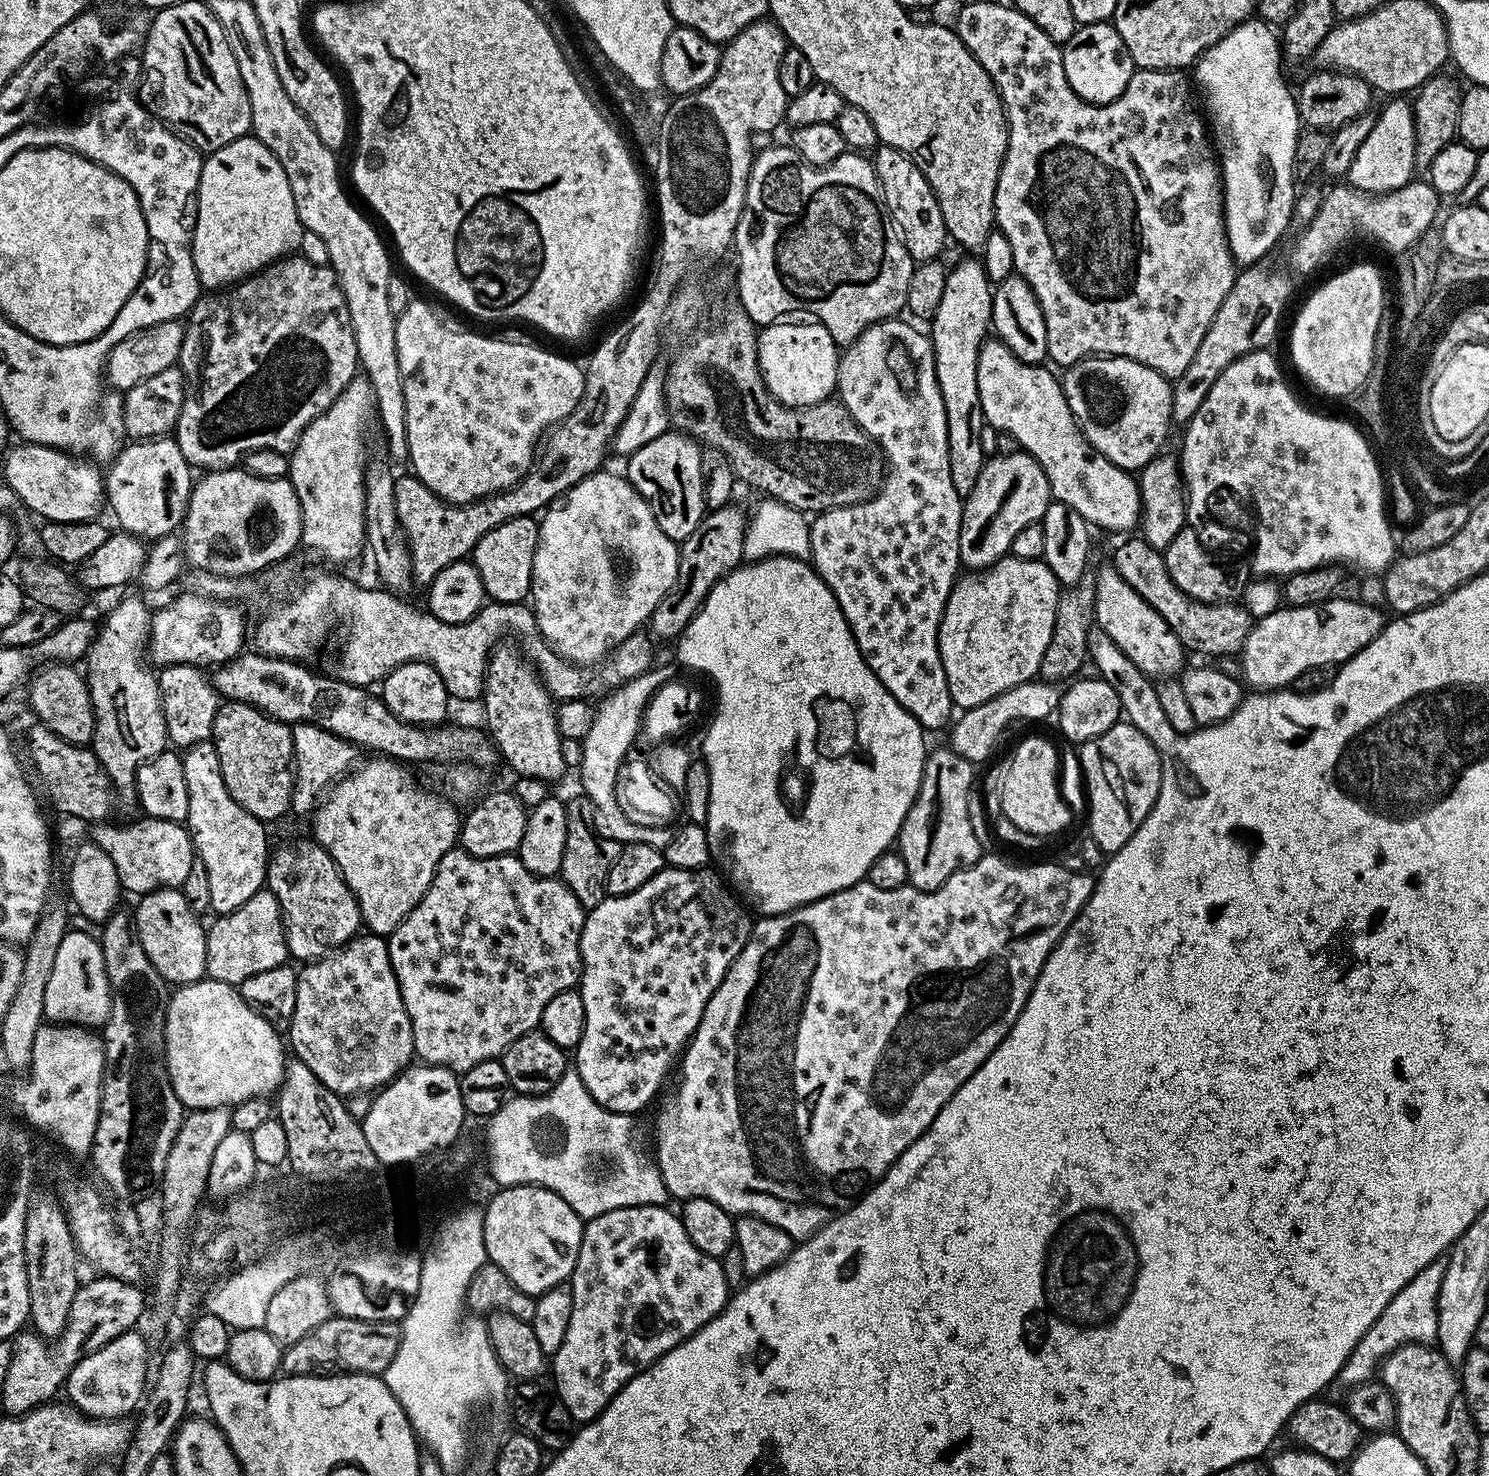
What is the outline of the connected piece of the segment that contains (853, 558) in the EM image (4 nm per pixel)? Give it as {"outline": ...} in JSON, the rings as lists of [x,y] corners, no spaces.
{"outline":[[[904,318],[880,320],[870,325],[854,343],[847,345],[840,356],[840,368],[836,371],[836,386],[838,399],[846,406],[849,416],[855,424],[862,429],[869,441],[877,440],[880,443],[879,451],[886,461],[884,482],[880,485],[879,492],[871,500],[864,500],[860,504],[851,504],[841,508],[831,508],[819,513],[810,524],[810,546],[812,555],[810,563],[816,572],[826,582],[826,586],[834,594],[850,630],[854,634],[854,642],[858,642],[858,650],[862,658],[874,670],[878,682],[886,686],[900,705],[905,708],[915,720],[926,730],[940,728],[947,725],[954,716],[954,705],[950,698],[950,690],[946,686],[946,670],[942,670],[942,658],[938,650],[938,630],[942,622],[942,614],[946,610],[946,602],[950,598],[950,590],[962,572],[960,563],[960,531],[962,530],[962,514],[964,501],[954,490],[954,482],[950,479],[950,450],[946,438],[946,406],[942,404],[942,390],[938,388],[938,374],[934,362],[931,335],[919,332],[915,323],[907,324]]]}

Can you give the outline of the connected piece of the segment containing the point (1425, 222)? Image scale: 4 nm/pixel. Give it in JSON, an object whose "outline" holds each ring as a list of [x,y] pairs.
{"outline":[[[1414,178],[1406,186],[1379,194],[1363,192],[1361,188],[1353,188],[1344,182],[1337,184],[1340,184],[1337,188],[1323,193],[1318,214],[1314,214],[1311,222],[1299,229],[1300,233],[1288,252],[1289,266],[1304,276],[1330,263],[1332,255],[1355,236],[1365,236],[1381,244],[1391,254],[1399,254],[1414,246],[1414,242],[1418,242],[1418,238],[1426,234],[1426,230],[1433,227],[1441,215],[1442,198],[1424,178]]]}

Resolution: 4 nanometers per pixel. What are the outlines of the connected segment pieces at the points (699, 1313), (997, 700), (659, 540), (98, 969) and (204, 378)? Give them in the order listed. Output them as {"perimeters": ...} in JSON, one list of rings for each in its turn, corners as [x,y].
{"perimeters":[[[[638,1205],[636,1207],[610,1210],[609,1213],[604,1213],[600,1217],[595,1217],[585,1223],[584,1237],[580,1243],[580,1249],[576,1255],[576,1265],[574,1266],[574,1270],[572,1271],[570,1277],[570,1287],[572,1290],[572,1313],[570,1314],[570,1326],[566,1326],[566,1338],[562,1338],[562,1346],[558,1346],[558,1350],[554,1353],[551,1353],[550,1356],[550,1376],[551,1379],[556,1379],[556,1388],[554,1387],[555,1395],[559,1396],[560,1401],[564,1403],[566,1410],[568,1413],[570,1413],[573,1421],[575,1421],[577,1425],[583,1426],[587,1424],[589,1420],[596,1420],[599,1418],[599,1416],[602,1414],[602,1410],[606,1410],[606,1406],[612,1399],[616,1397],[618,1390],[622,1390],[622,1386],[626,1383],[627,1380],[634,1378],[640,1372],[644,1371],[645,1368],[649,1368],[649,1366],[651,1366],[654,1361],[656,1361],[658,1358],[662,1358],[670,1350],[674,1350],[674,1346],[678,1346],[680,1343],[682,1343],[682,1341],[687,1340],[689,1336],[696,1335],[696,1331],[698,1331],[699,1328],[710,1323],[713,1318],[718,1316],[720,1311],[724,1309],[724,1307],[728,1304],[730,1289],[728,1287],[728,1283],[726,1282],[726,1278],[724,1277],[723,1263],[721,1263],[717,1257],[710,1256],[707,1252],[703,1252],[702,1249],[700,1249],[698,1246],[694,1246],[694,1242],[686,1234],[684,1224],[681,1222],[679,1215],[677,1215],[675,1211],[672,1213],[670,1209],[671,1207],[668,1206],[660,1207],[658,1205]]],[[[1033,678],[990,698],[990,702],[982,702],[982,706],[965,708],[955,717],[951,725],[953,728],[950,747],[967,760],[973,762],[984,760],[995,750],[996,743],[999,742],[1007,724],[1012,724],[1015,720],[1046,719],[1051,712],[1053,715],[1059,709],[1061,695],[1061,689],[1055,683],[1043,678]]],[[[601,470],[555,501],[539,517],[540,541],[534,550],[530,607],[549,646],[565,660],[596,666],[651,617],[678,578],[680,550],[658,526],[650,506],[623,475]]],[[[67,931],[46,982],[43,1019],[54,1024],[100,1030],[108,1021],[111,1005],[112,987],[106,978],[106,962],[102,958],[99,939],[84,932]]],[[[289,254],[275,260],[267,268],[261,268],[247,280],[239,281],[227,291],[216,290],[211,294],[201,295],[192,311],[188,313],[178,361],[178,367],[184,372],[186,391],[182,402],[182,414],[178,414],[178,422],[174,429],[174,438],[189,464],[200,470],[231,468],[239,465],[243,457],[256,450],[291,453],[299,436],[320,414],[330,410],[334,398],[338,398],[338,394],[342,394],[342,390],[346,390],[349,382],[358,375],[359,362],[358,346],[354,342],[354,330],[350,322],[350,310],[335,270],[328,264],[315,265],[301,254]]]]}

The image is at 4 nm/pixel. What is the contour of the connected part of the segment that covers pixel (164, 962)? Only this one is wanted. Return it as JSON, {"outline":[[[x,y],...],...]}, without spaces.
{"outline":[[[160,887],[139,897],[140,905],[134,908],[134,919],[136,922],[136,933],[142,942],[142,950],[146,950],[146,958],[154,962],[154,970],[162,974],[162,978],[169,985],[179,986],[181,984],[193,984],[206,976],[206,938],[208,933],[205,925],[200,925],[201,920],[197,913],[190,910],[183,891],[179,887]]]}

